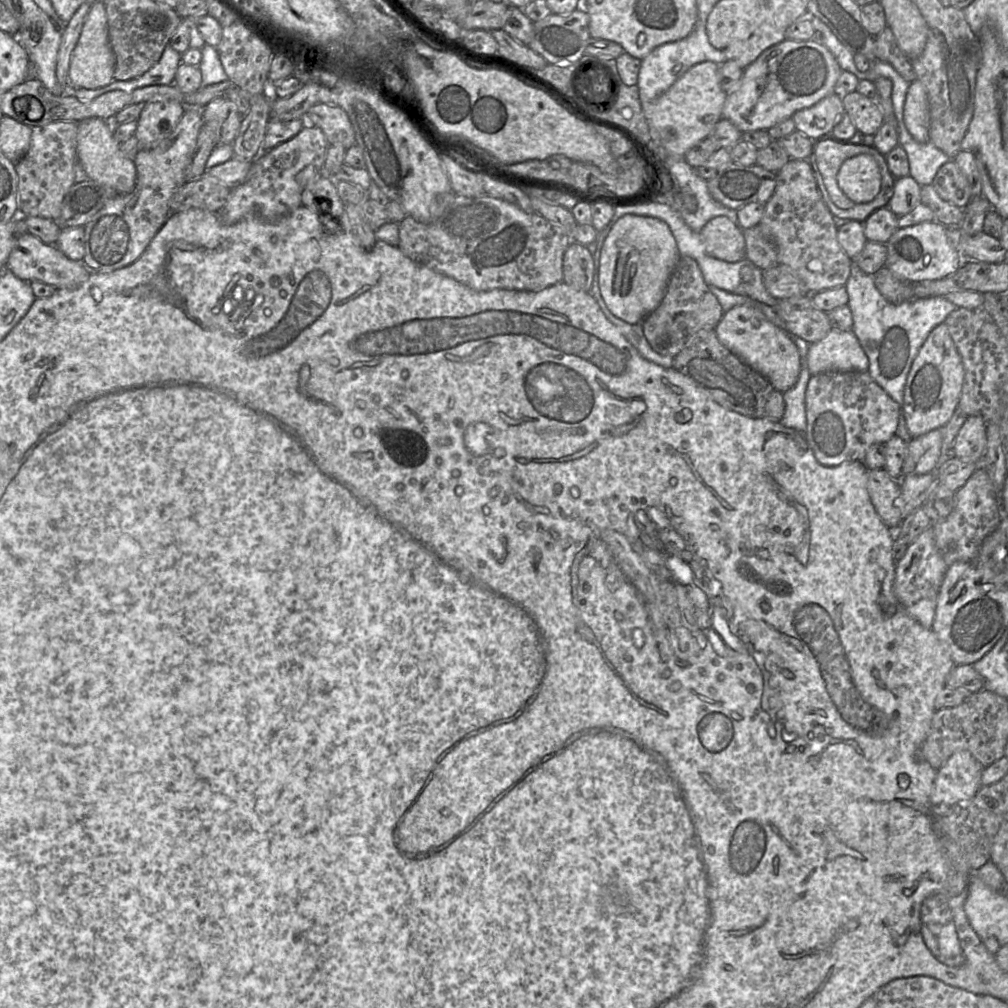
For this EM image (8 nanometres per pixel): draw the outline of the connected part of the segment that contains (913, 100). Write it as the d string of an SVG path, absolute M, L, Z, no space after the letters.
M917 78L909 84L904 102L904 124L914 140L920 143L929 138L929 106L925 87Z

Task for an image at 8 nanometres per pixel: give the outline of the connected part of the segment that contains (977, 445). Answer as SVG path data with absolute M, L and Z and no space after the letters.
M968 416L952 446L952 454L964 462L981 462L986 449L986 425L983 417Z

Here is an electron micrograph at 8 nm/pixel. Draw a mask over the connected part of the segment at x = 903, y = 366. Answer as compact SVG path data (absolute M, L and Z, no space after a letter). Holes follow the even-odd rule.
M853 261L845 288L848 294L847 305L853 318L852 331L868 357L868 373L902 406L907 375L920 347L929 333L958 307L944 296L914 298L900 304L890 303L877 289L873 275L863 272ZM870 341L876 343L875 349L869 347Z

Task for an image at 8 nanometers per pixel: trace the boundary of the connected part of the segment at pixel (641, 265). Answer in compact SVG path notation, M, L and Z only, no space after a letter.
M639 215L619 218L600 252L599 288L609 311L629 324L641 324L663 300L680 256L675 237L663 220Z

